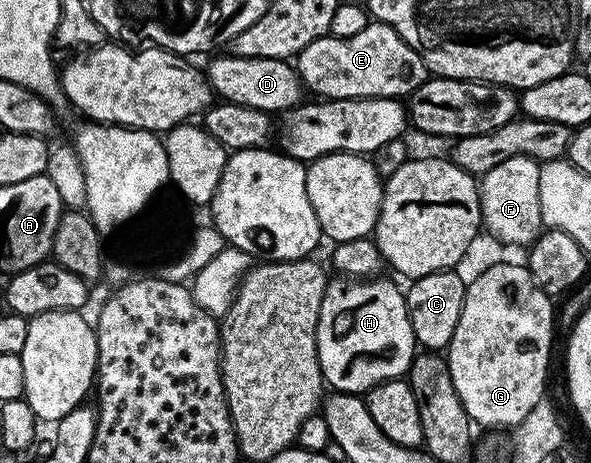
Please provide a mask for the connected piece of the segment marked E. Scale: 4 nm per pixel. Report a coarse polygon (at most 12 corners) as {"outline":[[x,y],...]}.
{"outline":[[387,23],[296,57],[322,99],[409,97],[426,63]]}

